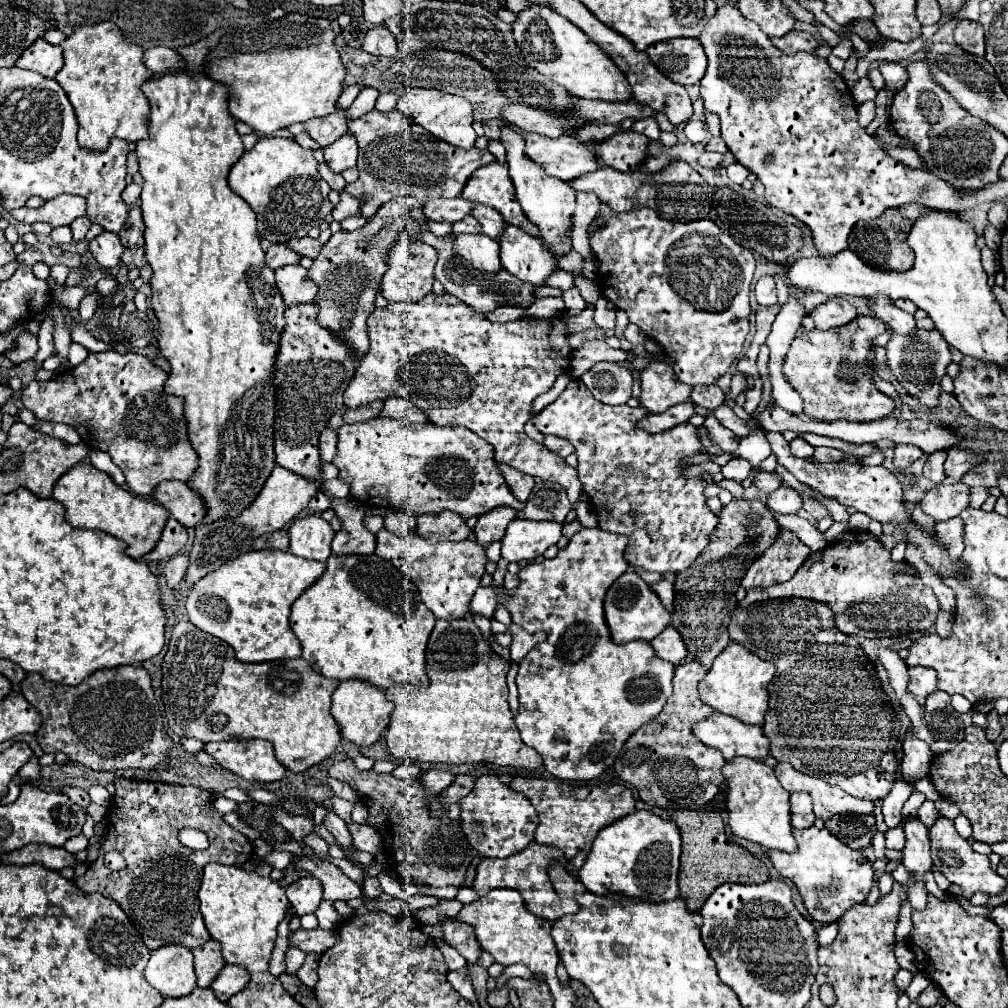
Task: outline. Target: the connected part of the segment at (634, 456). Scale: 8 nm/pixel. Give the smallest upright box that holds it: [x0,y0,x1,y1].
[532,379,720,573]

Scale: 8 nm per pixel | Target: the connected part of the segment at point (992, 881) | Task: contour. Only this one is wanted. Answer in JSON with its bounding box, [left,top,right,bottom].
[930,817,1006,897]

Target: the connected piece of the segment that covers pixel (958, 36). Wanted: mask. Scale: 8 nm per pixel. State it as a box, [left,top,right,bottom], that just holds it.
[954,19,984,55]

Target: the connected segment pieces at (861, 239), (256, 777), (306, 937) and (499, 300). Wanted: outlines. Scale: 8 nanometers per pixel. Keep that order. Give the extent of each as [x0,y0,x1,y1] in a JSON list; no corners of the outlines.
[[848,209,914,271],[204,741,286,783],[290,929,338,955],[420,231,534,313]]

